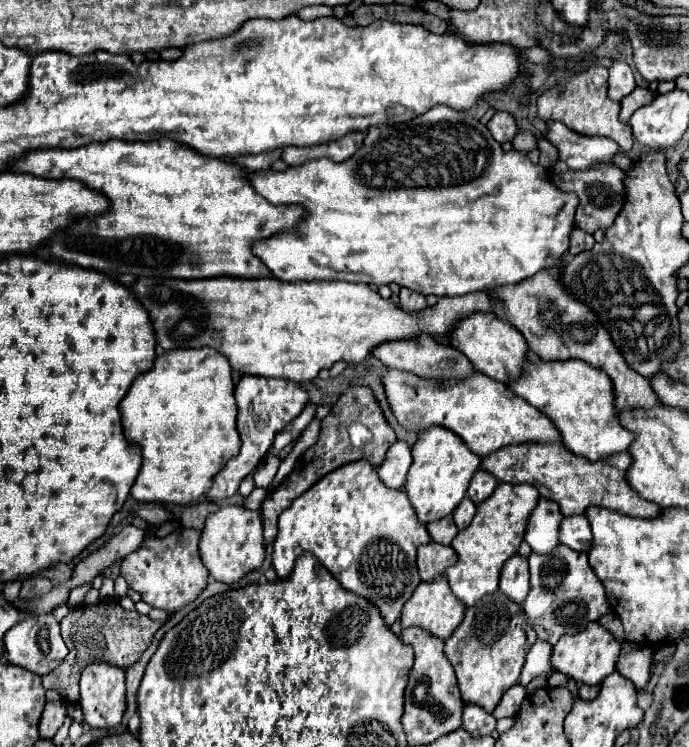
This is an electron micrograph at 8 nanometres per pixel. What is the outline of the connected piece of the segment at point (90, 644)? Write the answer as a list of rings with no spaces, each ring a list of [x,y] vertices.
[[[99,601],[95,605],[81,605],[75,611],[69,611],[61,621],[61,635],[69,647],[65,663],[43,675],[43,687],[55,689],[69,703],[79,703],[79,679],[87,665],[91,663],[111,663],[115,667],[131,667],[141,653],[149,647],[155,631],[161,627],[161,621],[151,621],[147,615],[139,615],[135,609],[125,611],[119,601]]]

